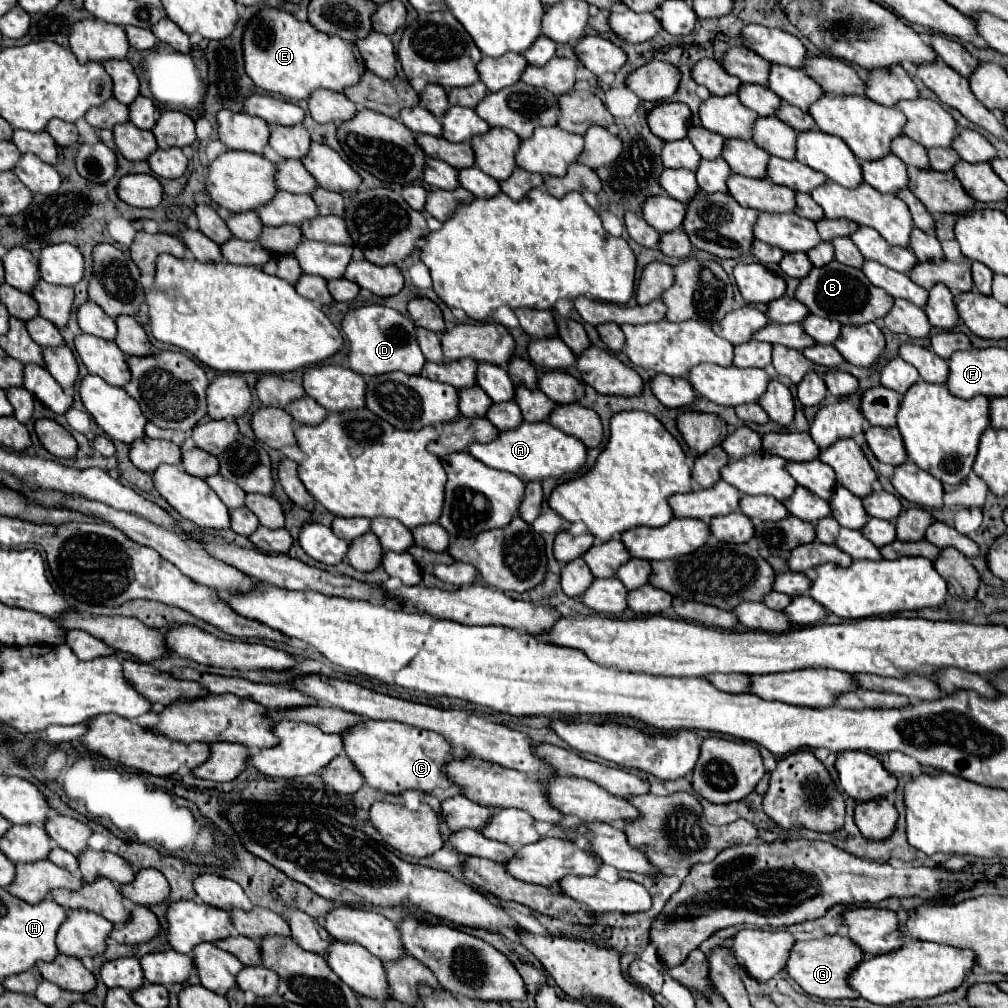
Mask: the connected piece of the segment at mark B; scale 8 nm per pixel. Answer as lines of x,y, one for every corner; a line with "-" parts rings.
831,261
829,265
819,269
815,267
807,277
803,277
803,281
795,291
795,299
801,301
809,309
809,313
835,319
841,325
871,323
875,319
885,317
893,305
893,299
883,289
877,289
875,285
871,285
861,269
853,269
837,261

